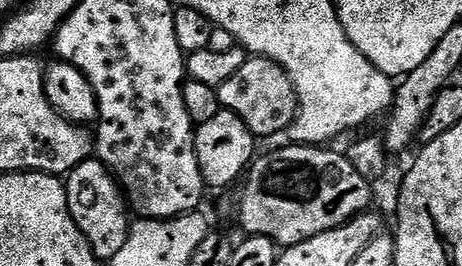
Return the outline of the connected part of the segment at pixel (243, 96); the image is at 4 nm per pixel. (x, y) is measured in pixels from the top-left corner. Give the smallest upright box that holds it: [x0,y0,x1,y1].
[216,57,296,137]

